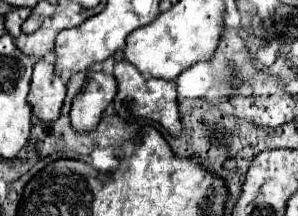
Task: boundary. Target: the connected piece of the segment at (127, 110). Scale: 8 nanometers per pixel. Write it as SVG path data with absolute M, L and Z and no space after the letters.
M119 59L115 63L113 71L119 91L115 97L115 111L123 119L133 119L133 117L145 117L153 119L155 123L161 123L169 135L179 135L181 133L181 123L179 123L179 105L177 105L177 83L175 81L165 81L165 79L155 79L155 77L143 77L135 65L131 65L125 59Z

